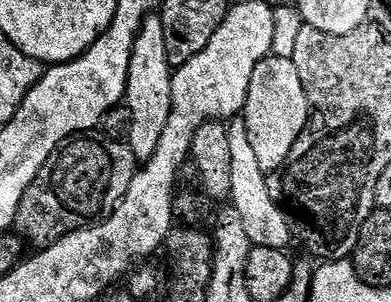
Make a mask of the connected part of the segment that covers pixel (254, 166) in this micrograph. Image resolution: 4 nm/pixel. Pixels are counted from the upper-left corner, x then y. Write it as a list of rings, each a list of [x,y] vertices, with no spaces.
[[[242,119],[232,120],[227,125],[227,134],[229,135],[229,163],[231,164],[231,195],[229,201],[237,211],[237,215],[241,215],[241,223],[245,225],[245,235],[251,240],[252,246],[286,250],[287,244],[292,244],[293,241],[293,225],[287,214],[283,212],[272,186],[271,189],[267,186],[268,174],[261,167],[261,163],[257,163],[257,154],[253,152],[253,143],[249,143],[247,124]]]

